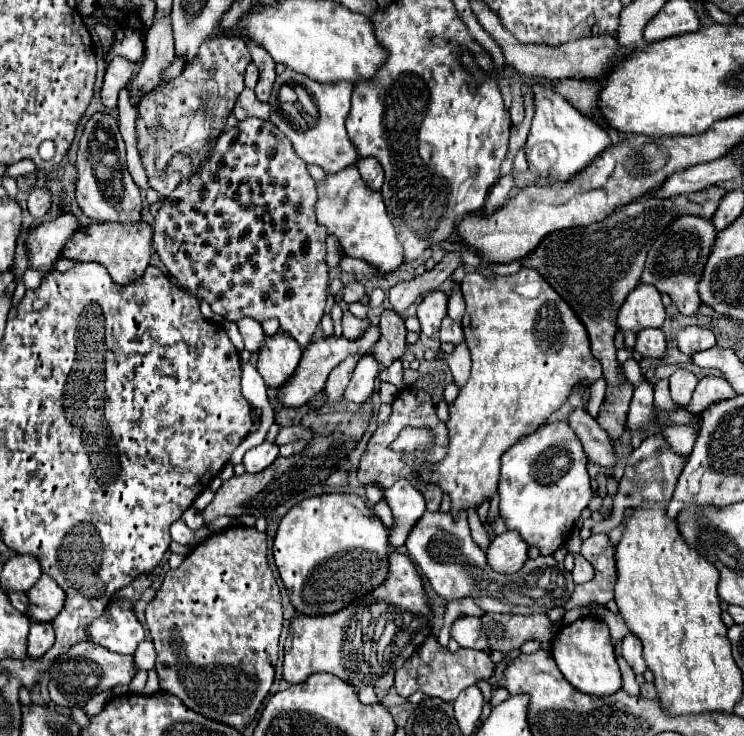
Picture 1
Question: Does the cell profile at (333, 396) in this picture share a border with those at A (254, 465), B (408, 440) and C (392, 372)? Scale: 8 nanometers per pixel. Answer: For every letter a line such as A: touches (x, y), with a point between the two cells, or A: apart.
A: apart
B: apart
C: apart

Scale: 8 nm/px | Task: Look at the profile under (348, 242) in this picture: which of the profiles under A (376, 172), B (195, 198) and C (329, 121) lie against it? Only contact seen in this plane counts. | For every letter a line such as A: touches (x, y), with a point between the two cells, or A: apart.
A: touches (364, 180)
B: touches (315, 213)
C: touches (340, 170)

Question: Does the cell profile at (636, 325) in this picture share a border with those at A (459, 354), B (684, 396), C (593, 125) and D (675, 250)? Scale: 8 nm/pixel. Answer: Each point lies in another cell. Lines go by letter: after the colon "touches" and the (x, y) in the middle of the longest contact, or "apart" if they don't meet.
A: apart
B: apart
C: apart
D: touches (651, 285)

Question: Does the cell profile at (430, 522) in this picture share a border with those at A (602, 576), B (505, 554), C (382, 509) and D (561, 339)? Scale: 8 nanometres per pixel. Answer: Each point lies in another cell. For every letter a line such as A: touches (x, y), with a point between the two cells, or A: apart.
A: touches (570, 596)
B: touches (500, 572)
C: apart
D: touches (458, 516)

